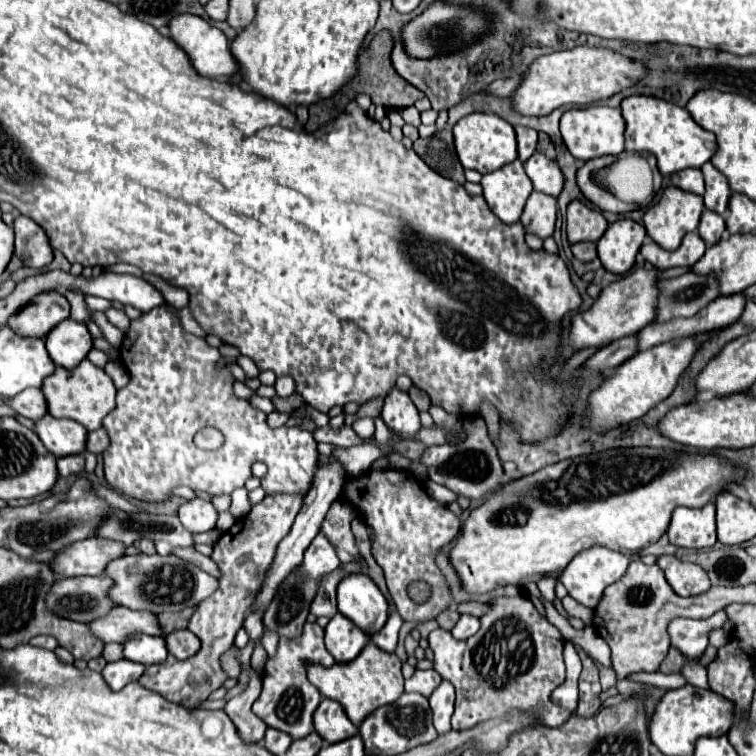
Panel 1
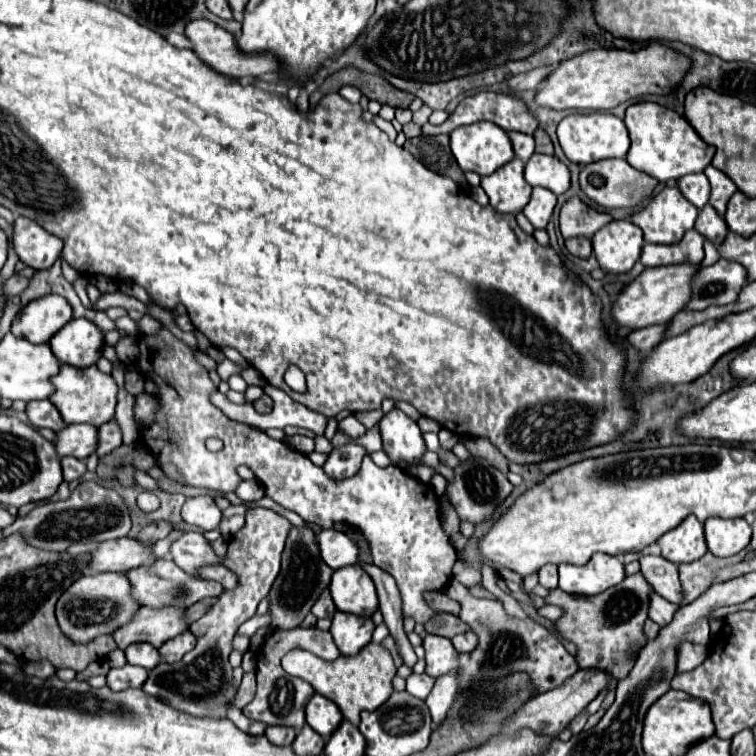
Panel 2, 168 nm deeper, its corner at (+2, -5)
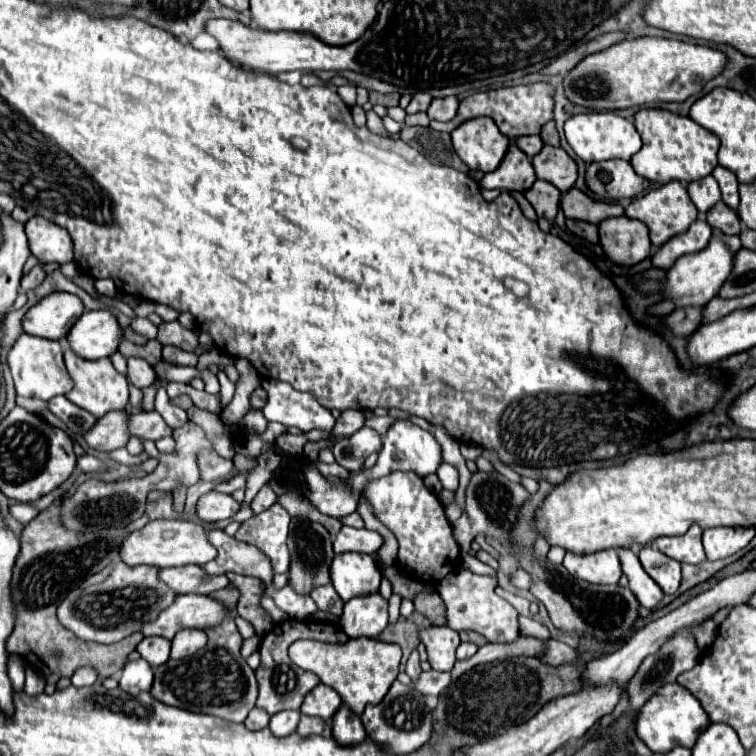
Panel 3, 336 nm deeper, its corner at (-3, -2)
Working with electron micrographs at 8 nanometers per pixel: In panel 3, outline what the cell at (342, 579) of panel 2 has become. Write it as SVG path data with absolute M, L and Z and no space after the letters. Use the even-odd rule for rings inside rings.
M341 553L331 563L331 583L343 601L379 591L381 569L371 555Z

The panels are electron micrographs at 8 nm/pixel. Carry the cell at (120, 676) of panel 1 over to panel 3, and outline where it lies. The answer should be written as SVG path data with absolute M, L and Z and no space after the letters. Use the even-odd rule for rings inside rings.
M145 659L125 663L119 677L119 687L125 693L137 695L141 691L149 691L151 685L153 685L153 669Z

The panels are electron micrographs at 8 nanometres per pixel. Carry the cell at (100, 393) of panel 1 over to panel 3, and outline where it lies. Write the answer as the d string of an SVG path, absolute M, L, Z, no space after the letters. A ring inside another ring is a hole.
M67 347L65 349L65 365L67 365L67 371L69 371L71 379L75 381L75 387L65 395L71 403L75 403L81 409L93 413L95 417L103 417L105 413L109 413L113 409L123 409L127 405L127 401L129 401L127 377L117 373L117 369L113 367L113 363L109 359L87 361L87 359L75 357L75 353Z

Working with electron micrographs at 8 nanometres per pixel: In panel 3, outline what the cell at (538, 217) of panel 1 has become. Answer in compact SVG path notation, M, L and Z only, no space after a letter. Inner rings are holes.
M537 179L537 181L533 183L533 187L527 189L523 195L525 195L525 199L533 205L535 213L537 213L539 217L545 217L545 219L549 219L549 221L555 219L555 215L557 215L557 211L559 211L561 191L559 191L553 183Z

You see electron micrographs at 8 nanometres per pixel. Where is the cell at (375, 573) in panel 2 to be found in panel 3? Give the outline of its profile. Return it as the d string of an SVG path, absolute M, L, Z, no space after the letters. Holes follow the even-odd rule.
M413 651L411 655L409 655L409 661L407 661L407 675L411 677L411 681L415 683L417 681L417 677L421 675L421 667L419 667L419 653L417 651Z

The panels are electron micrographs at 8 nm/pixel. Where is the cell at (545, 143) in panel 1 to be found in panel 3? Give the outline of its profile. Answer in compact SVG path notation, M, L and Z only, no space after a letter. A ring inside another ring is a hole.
M549 121L549 123L543 125L543 129L541 129L541 139L543 139L545 143L549 143L549 145L559 145L559 133L557 133L557 129L555 129L555 121Z

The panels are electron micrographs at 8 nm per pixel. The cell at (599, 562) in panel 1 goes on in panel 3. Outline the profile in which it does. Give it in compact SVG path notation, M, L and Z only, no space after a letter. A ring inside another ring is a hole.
M603 549L589 555L575 555L567 551L563 565L575 579L597 585L617 583L621 577L621 563L617 557L617 549Z

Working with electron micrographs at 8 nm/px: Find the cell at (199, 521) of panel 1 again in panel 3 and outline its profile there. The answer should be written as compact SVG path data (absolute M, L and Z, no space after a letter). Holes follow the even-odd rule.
M209 491L199 497L197 501L197 515L203 521L225 521L231 519L241 509L231 495L223 495L217 491Z

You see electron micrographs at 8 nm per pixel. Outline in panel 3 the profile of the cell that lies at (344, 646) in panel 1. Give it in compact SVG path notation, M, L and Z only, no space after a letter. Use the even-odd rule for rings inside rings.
M381 593L353 597L353 601L345 603L341 627L351 639L377 637L387 627L387 601Z

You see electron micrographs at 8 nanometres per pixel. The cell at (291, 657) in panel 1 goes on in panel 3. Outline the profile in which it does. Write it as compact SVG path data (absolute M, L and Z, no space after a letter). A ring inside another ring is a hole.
M287 619L283 623L277 623L263 639L261 639L261 665L255 671L257 681L259 681L259 697L257 697L257 707L265 709L269 715L275 715L285 709L299 709L305 695L319 683L319 677L311 671L303 671L301 667L293 665L293 661L287 655L287 647L297 641L297 639L315 639L315 641L325 641L325 643L345 643L347 637L343 629L337 623L327 623L327 621L297 621L297 619Z

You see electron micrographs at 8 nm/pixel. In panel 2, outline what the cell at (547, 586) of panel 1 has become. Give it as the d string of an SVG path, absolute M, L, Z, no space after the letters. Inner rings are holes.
M546 566L538 572L538 578L540 578L540 586L548 588L548 590L554 590L558 588L558 568L556 566Z

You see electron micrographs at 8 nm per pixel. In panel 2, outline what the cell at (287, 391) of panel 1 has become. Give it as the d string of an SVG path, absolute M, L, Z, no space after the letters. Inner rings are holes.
M270 384L263 387L264 393L273 400L273 409L268 414L268 422L258 422L258 414L252 416L252 424L256 428L286 428L286 426L300 426L308 428L316 434L324 434L328 418L314 412L298 402L294 402L284 390Z

